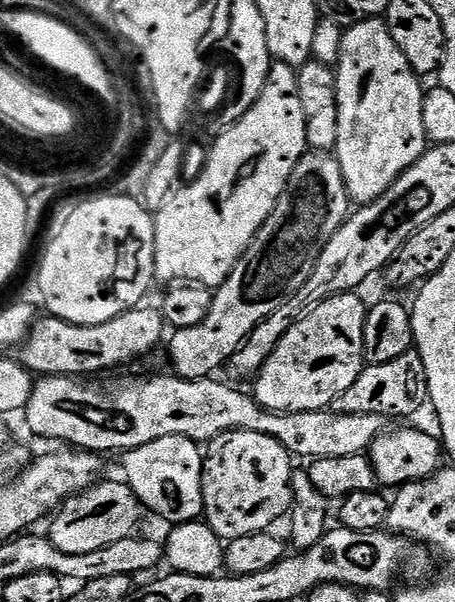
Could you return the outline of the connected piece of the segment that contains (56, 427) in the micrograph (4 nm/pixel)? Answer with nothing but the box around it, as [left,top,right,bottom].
[24,375,387,462]

